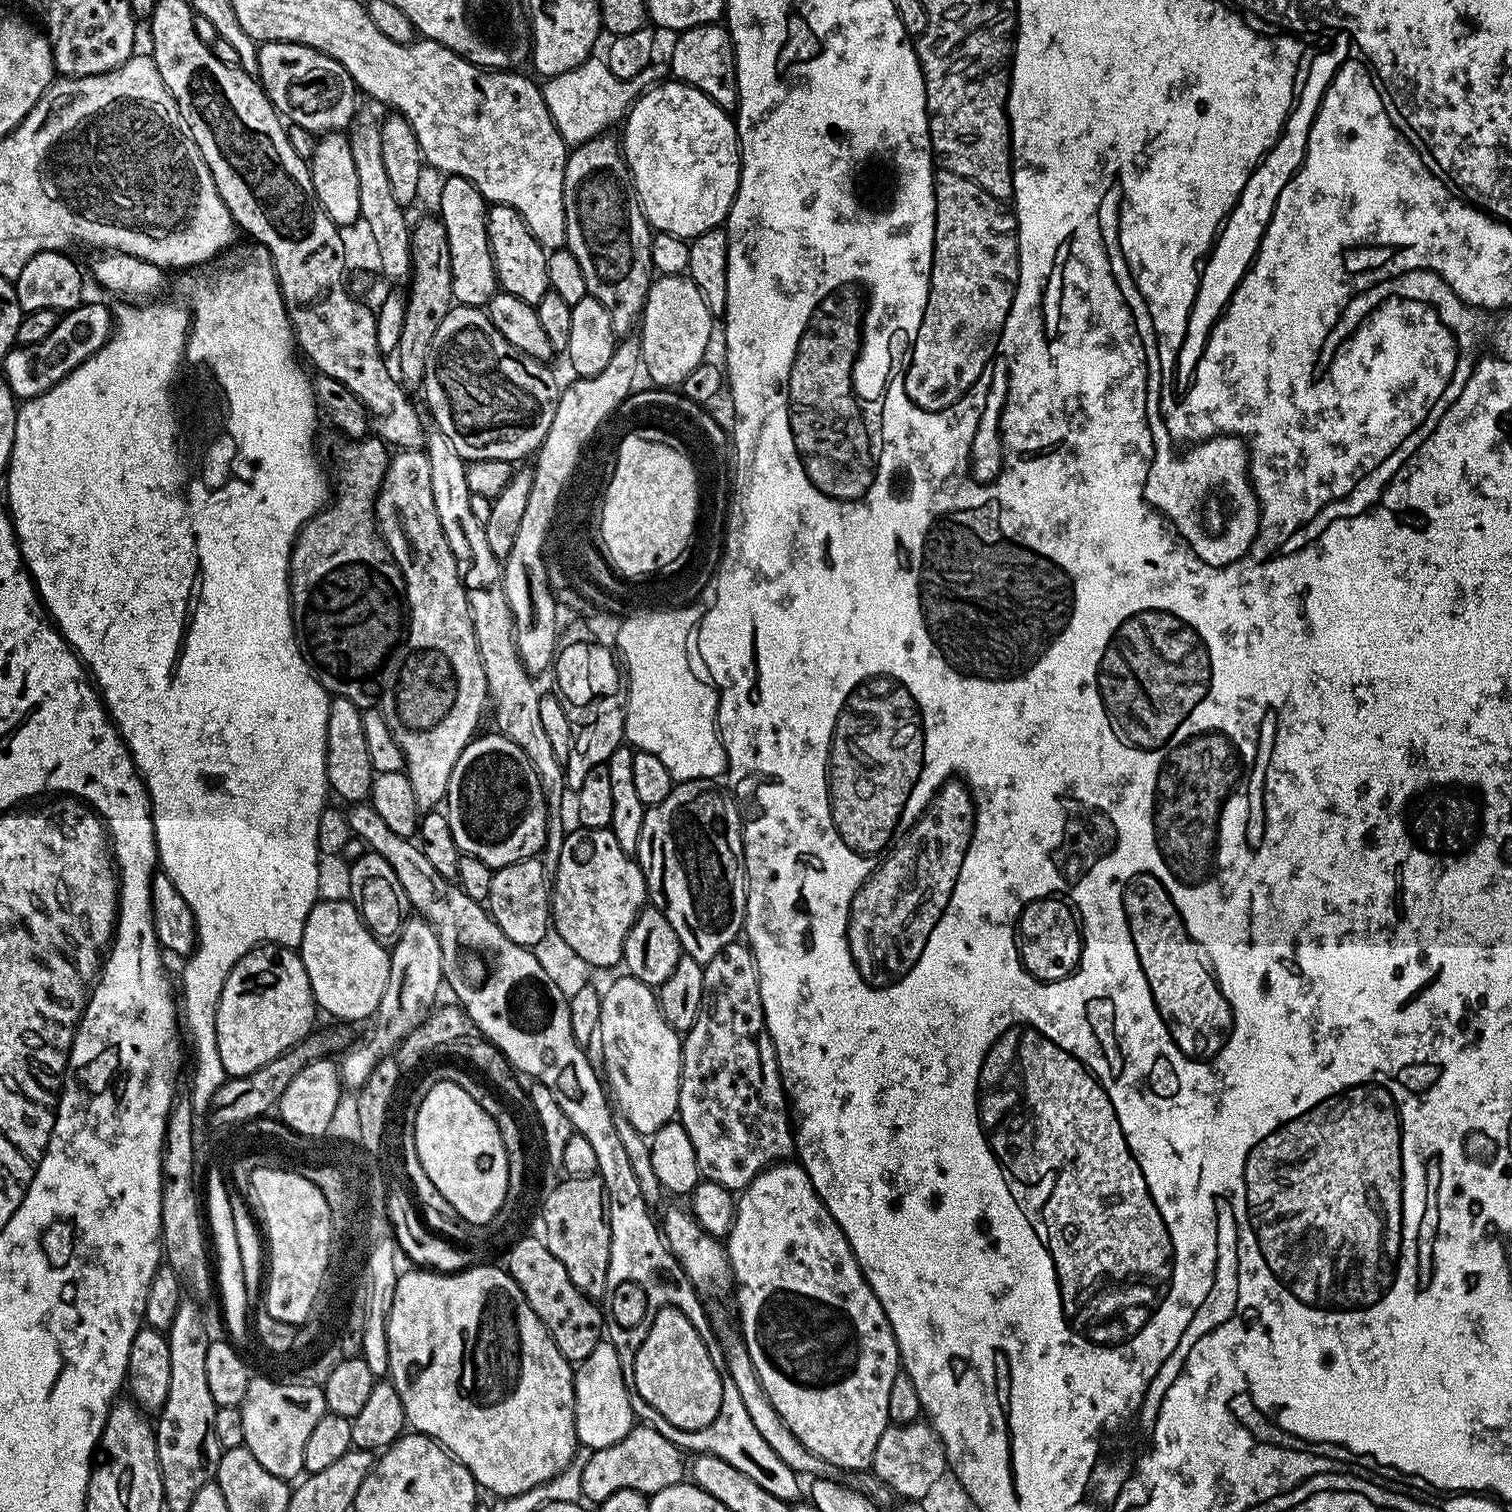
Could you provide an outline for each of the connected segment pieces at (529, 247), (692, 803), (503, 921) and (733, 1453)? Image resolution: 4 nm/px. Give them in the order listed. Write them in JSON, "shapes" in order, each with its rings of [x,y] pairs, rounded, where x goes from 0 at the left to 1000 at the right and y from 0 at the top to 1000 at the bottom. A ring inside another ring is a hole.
{"shapes":[[[[325,135],[323,138],[323,159],[330,190],[354,202],[364,192],[361,181],[362,167],[354,159],[347,145],[334,135]]],[[[453,516],[448,518],[437,532],[431,532],[426,538],[425,552],[419,564],[429,587],[431,600],[440,604],[440,610],[446,612],[450,628],[456,634],[468,636],[490,618],[492,603],[495,596],[495,585],[492,576],[492,552],[491,538],[481,526],[478,526],[470,518]]],[[[359,568],[346,569],[327,575],[321,600],[337,623],[354,628],[354,624],[358,624],[360,618],[364,616],[364,582],[360,576]]],[[[482,911],[480,914],[479,919],[475,925],[475,929],[476,932],[474,933],[474,937],[466,944],[458,944],[458,943],[444,944],[440,942],[434,942],[435,948],[438,948],[456,961],[458,960],[458,962],[468,962],[478,964],[478,967],[485,970],[485,972],[491,972],[493,978],[501,980],[501,983],[504,983],[504,985],[507,985],[509,988],[512,988],[512,991],[517,991],[522,993],[528,993],[530,977],[525,972],[522,972],[522,970],[520,970],[520,967],[517,967],[517,964],[515,964],[515,962],[509,959],[509,954],[501,948],[501,944],[497,940],[491,925],[489,924],[485,911]]]]}

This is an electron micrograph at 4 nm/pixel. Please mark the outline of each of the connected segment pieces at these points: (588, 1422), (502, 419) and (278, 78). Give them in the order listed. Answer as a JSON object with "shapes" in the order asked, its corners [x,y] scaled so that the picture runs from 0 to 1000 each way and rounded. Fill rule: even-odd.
{"shapes":[[[[401,888],[393,890],[393,893],[390,893],[390,896],[388,896],[388,898],[380,903],[378,913],[382,953],[390,959],[411,954],[411,951],[414,951],[414,948],[417,948],[419,944],[419,929],[413,911],[413,902],[409,901],[409,893],[406,893],[406,890]]],[[[300,202],[295,208],[290,221],[283,232],[282,247],[279,255],[280,265],[288,277],[288,282],[303,298],[308,306],[315,304],[335,304],[342,306],[346,302],[351,302],[366,279],[369,256],[362,240],[345,234],[324,213],[322,206],[317,204]]],[[[186,26],[173,28],[171,33],[172,57],[188,80],[201,84],[206,89],[227,88],[233,81],[237,59],[224,40],[202,29]]]]}

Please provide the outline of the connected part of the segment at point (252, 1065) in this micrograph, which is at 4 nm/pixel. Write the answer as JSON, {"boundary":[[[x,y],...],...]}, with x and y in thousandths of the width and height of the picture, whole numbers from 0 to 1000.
{"boundary":[[[176,624],[163,630],[152,642],[147,652],[147,660],[144,663],[144,700],[147,700],[149,710],[151,712],[165,712],[187,696],[192,695],[195,690],[204,687],[207,682],[206,677],[209,675],[209,669],[210,670],[210,665],[206,659],[205,647],[202,644],[202,639],[200,639],[198,629],[186,627],[185,624]]]}

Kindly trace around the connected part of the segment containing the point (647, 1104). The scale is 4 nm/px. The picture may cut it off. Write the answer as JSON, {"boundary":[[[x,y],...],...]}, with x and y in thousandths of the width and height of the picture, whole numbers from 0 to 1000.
{"boundary":[[[412,645],[409,646],[402,654],[399,654],[397,659],[396,690],[397,688],[397,696],[399,698],[398,709],[401,712],[401,722],[406,728],[409,737],[413,738],[417,742],[417,745],[419,745],[419,747],[422,747],[427,753],[431,753],[448,735],[451,685],[440,676],[437,667],[435,657],[429,651],[421,648],[420,646]]]}

